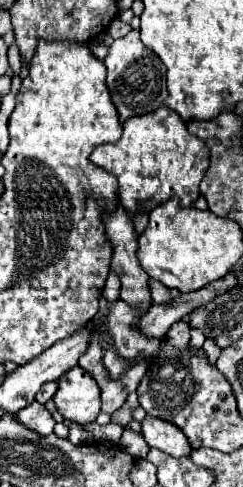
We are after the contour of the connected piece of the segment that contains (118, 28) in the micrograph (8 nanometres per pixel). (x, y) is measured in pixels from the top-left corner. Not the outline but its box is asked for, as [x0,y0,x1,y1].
[106,18,132,38]

